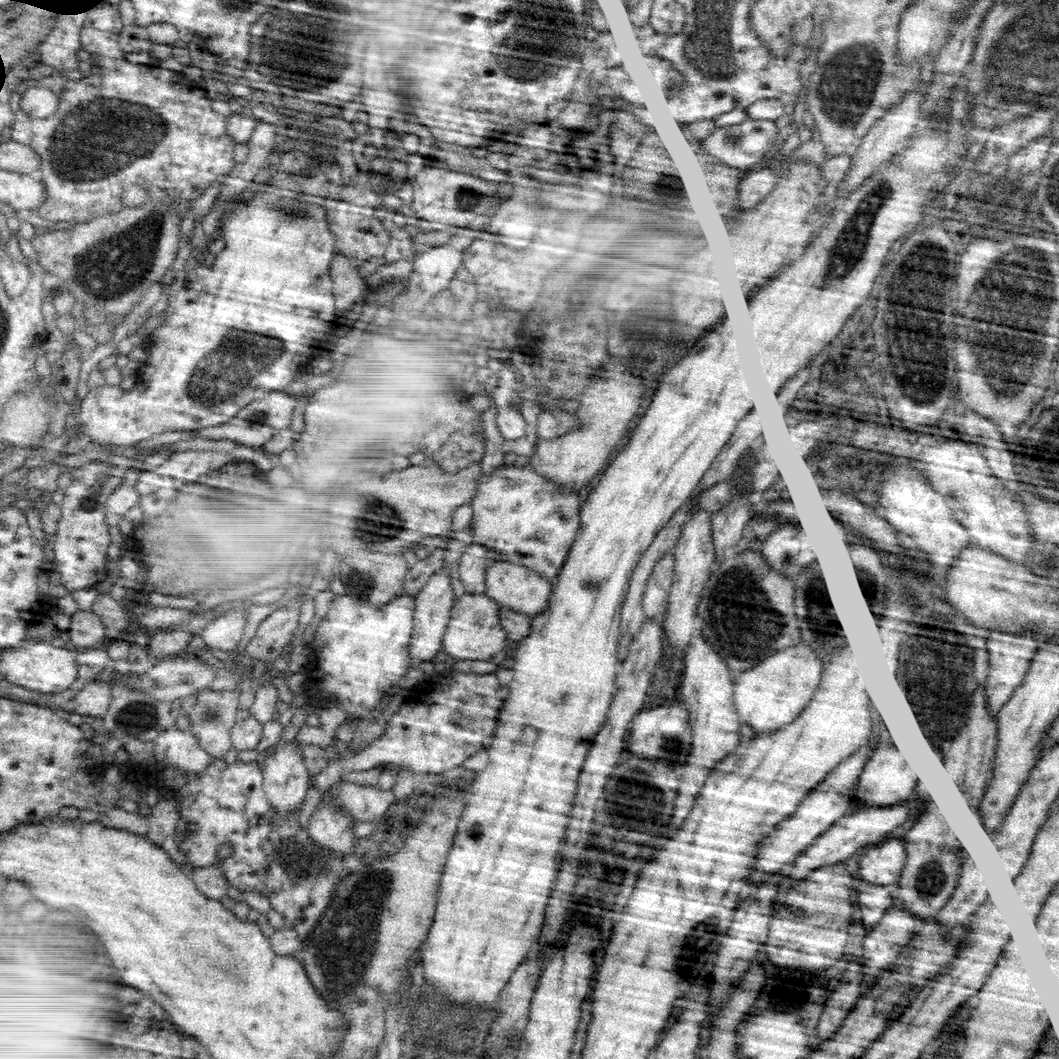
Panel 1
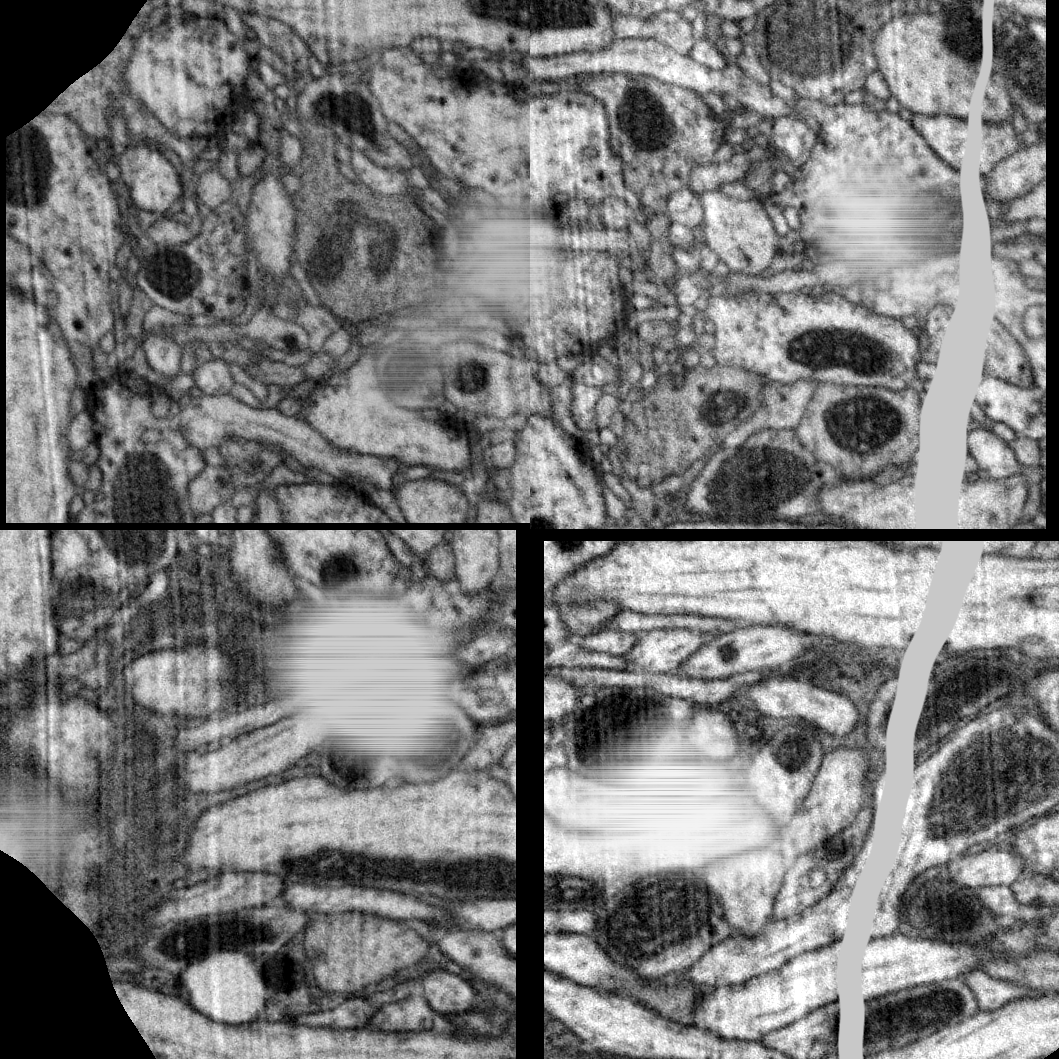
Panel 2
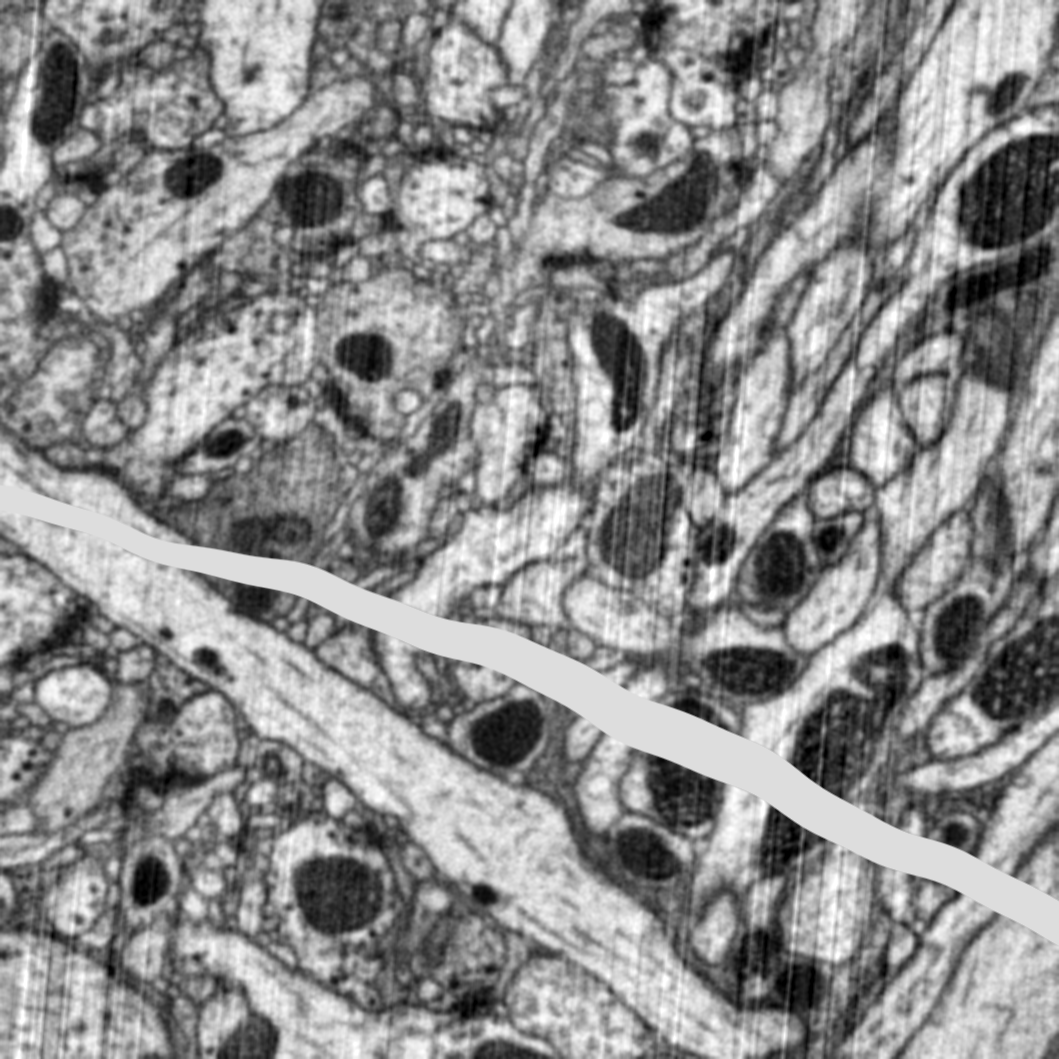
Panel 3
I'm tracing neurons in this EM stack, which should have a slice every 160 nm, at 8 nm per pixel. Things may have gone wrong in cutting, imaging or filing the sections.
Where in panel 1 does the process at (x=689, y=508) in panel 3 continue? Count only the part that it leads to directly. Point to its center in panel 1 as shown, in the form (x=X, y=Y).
(x=654, y=598)

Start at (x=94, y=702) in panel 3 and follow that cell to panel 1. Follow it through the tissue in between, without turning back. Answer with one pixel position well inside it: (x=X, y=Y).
(x=49, y=669)

